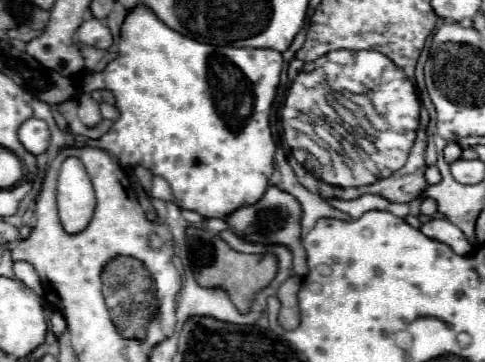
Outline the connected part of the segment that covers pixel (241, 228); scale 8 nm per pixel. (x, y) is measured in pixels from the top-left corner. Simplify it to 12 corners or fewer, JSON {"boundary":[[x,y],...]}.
{"boundary":[[271,185],[257,203],[229,213],[235,235],[285,245],[307,275],[301,203]]}

